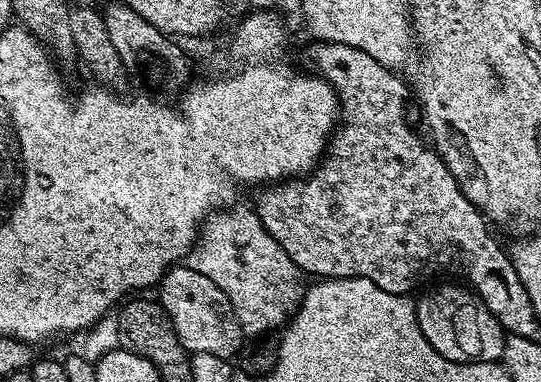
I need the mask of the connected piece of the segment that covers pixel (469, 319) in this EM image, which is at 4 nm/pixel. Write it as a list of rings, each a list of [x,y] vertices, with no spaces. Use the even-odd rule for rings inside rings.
[[[456,283],[448,284],[452,285],[444,285],[416,301],[416,314],[422,327],[422,335],[426,335],[430,347],[434,347],[438,355],[451,361],[496,361],[498,345],[496,347],[492,342],[492,329],[497,328],[495,317],[471,288],[461,287]]]

